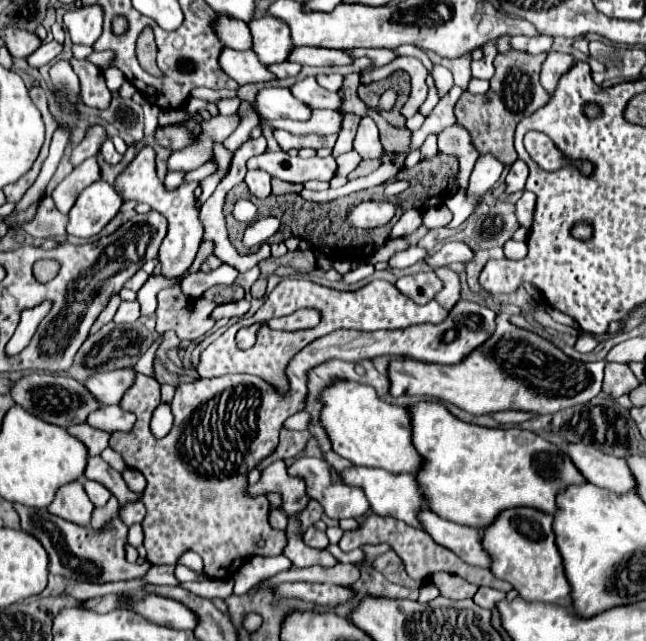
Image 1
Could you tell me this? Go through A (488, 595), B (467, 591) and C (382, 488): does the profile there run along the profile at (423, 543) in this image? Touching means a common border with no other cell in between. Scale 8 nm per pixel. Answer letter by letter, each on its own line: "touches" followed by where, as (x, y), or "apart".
A: touches (493, 588)
B: touches (453, 574)
C: touches (398, 519)

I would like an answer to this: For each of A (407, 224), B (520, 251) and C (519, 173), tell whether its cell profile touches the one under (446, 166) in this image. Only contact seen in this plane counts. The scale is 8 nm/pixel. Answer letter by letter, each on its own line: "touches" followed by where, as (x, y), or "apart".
A: touches (411, 208)
B: apart
C: apart

